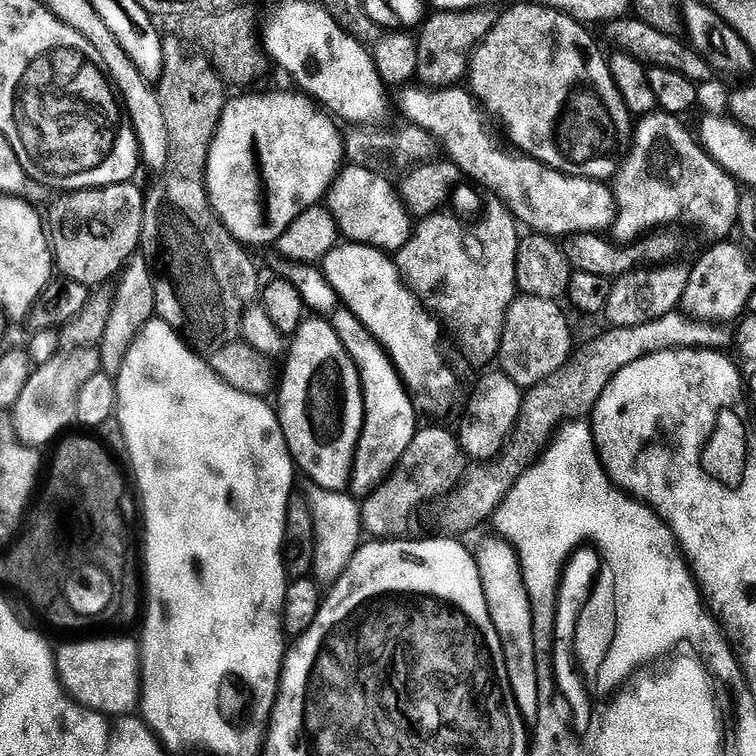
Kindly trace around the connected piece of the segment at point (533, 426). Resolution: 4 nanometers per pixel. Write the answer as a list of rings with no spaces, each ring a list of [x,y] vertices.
[[[678,310],[636,327],[609,329],[604,336],[582,349],[579,347],[560,371],[525,393],[512,438],[512,454],[502,468],[493,471],[493,477],[504,480],[504,490],[508,494],[518,478],[535,463],[540,448],[538,434],[551,433],[562,421],[582,418],[591,413],[605,386],[630,362],[672,348],[726,350],[731,343],[735,343],[737,336],[738,330],[733,323],[697,320]]]

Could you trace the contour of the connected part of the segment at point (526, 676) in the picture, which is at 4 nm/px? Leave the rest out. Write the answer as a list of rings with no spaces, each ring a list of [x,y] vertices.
[[[481,526],[468,530],[460,537],[464,548],[476,559],[479,576],[482,578],[483,593],[486,594],[487,608],[491,621],[498,630],[503,652],[506,654],[507,673],[510,674],[511,688],[517,698],[523,698],[520,712],[525,723],[532,729],[533,742],[540,741],[540,725],[546,716],[538,702],[537,654],[534,650],[533,614],[529,592],[526,590],[520,560],[511,544]]]

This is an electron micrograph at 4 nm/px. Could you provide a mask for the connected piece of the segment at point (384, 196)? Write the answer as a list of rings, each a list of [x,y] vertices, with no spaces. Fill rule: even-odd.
[[[345,167],[332,181],[328,190],[326,207],[340,228],[341,237],[354,244],[368,244],[389,254],[400,251],[412,237],[413,217],[401,203],[399,193],[387,175],[365,168]]]

